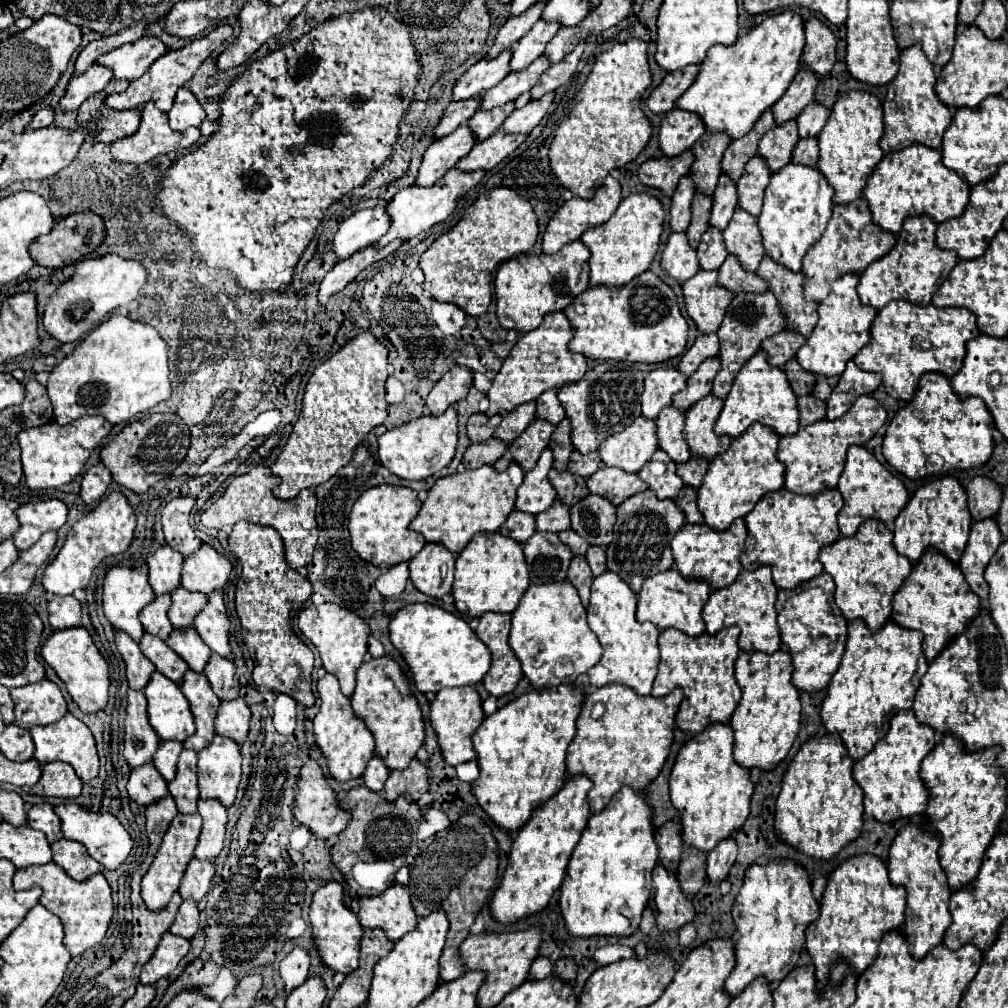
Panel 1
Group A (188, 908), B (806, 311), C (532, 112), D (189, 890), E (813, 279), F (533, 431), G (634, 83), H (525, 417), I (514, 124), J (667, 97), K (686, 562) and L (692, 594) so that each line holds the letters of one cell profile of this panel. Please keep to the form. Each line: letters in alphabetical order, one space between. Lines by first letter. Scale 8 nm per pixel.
A
B
C I
D
E
F
G
H
J
K
L

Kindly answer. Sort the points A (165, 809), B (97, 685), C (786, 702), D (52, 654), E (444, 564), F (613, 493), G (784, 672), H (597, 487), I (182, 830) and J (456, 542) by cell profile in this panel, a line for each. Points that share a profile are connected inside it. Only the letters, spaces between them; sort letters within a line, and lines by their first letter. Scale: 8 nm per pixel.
A
B D
C G
E
F H
I
J

